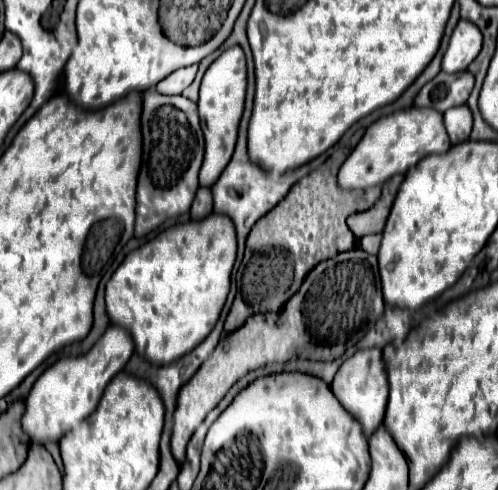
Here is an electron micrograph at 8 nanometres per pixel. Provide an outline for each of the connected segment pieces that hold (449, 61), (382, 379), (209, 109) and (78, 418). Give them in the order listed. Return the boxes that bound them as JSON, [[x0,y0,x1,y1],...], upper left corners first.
[[442,20,482,72],[330,348,388,436],[198,46,246,186],[22,324,132,444]]

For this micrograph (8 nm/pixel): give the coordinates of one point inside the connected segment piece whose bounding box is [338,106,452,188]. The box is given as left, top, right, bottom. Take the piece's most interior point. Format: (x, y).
(394, 144)

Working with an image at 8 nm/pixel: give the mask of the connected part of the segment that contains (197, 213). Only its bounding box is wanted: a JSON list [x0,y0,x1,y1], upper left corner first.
[190,188,212,220]

